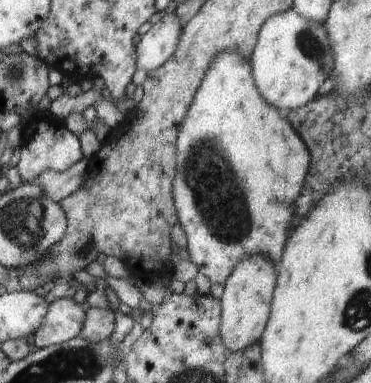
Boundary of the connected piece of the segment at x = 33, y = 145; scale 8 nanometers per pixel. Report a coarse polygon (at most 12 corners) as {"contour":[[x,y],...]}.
{"contour":[[50,111],[22,127],[22,183],[64,173],[82,158],[80,140]]}

